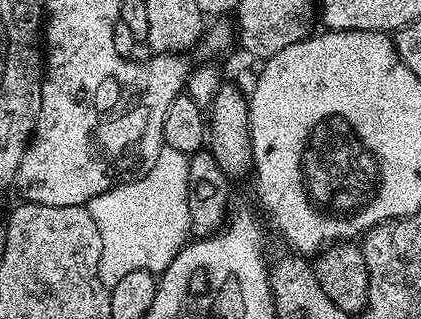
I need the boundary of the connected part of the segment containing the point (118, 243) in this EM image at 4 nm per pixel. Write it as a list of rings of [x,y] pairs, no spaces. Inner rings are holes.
[[[164,146],[153,169],[90,199],[87,212],[101,233],[99,276],[107,288],[134,271],[162,273],[189,242],[189,156]]]

